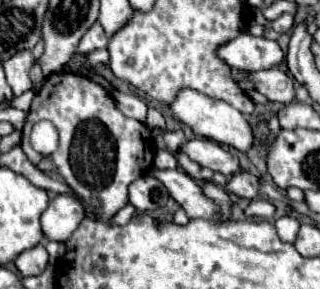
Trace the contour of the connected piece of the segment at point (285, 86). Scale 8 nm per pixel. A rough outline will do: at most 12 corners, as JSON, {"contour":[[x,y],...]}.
{"contour":[[281,69],[245,71],[269,101],[289,103],[293,81]]}

